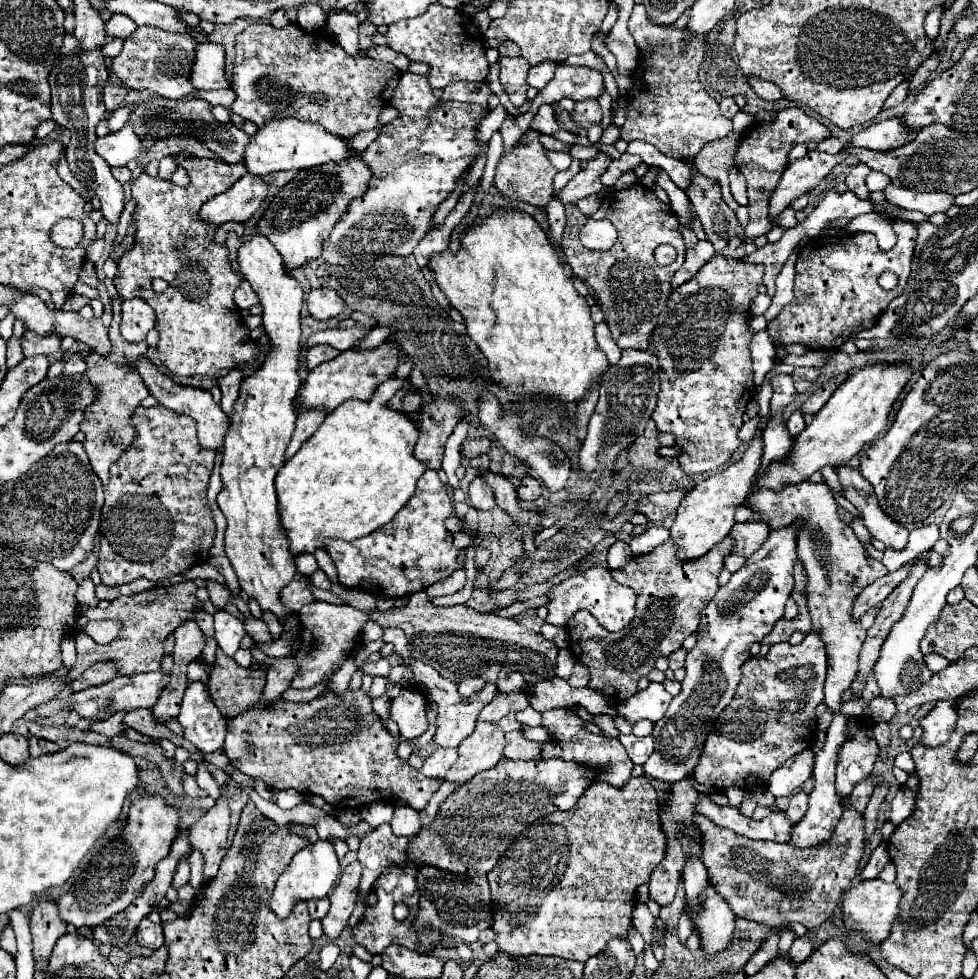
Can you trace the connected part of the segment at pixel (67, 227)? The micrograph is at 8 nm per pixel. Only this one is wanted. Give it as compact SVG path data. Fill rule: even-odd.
M62 219L50 231L50 239L58 247L76 247L84 236L84 227L78 219Z

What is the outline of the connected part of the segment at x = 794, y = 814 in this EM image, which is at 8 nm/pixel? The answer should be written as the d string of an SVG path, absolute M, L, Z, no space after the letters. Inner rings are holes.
M796 793L792 799L790 799L790 807L786 811L786 815L798 823L804 815L806 815L806 809L808 809L808 795L806 793Z

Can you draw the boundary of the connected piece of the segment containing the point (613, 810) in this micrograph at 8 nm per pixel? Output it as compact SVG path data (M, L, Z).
M632 777L624 787L596 781L568 815L566 811L550 813L524 829L524 905L518 903L524 911L510 909L510 925L492 925L498 953L510 959L530 955L556 955L574 961L590 959L606 947L610 937L628 935L636 887L650 879L652 869L660 865L664 855L666 837L660 827L656 789L650 781L646 777Z

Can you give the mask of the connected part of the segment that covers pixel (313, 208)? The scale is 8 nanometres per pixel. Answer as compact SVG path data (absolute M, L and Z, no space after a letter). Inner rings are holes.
M352 153L340 163L324 163L314 169L304 169L280 189L258 221L258 229L280 253L288 271L322 255L322 243L348 211L350 201L364 195L370 177L370 167L364 165L360 155Z

